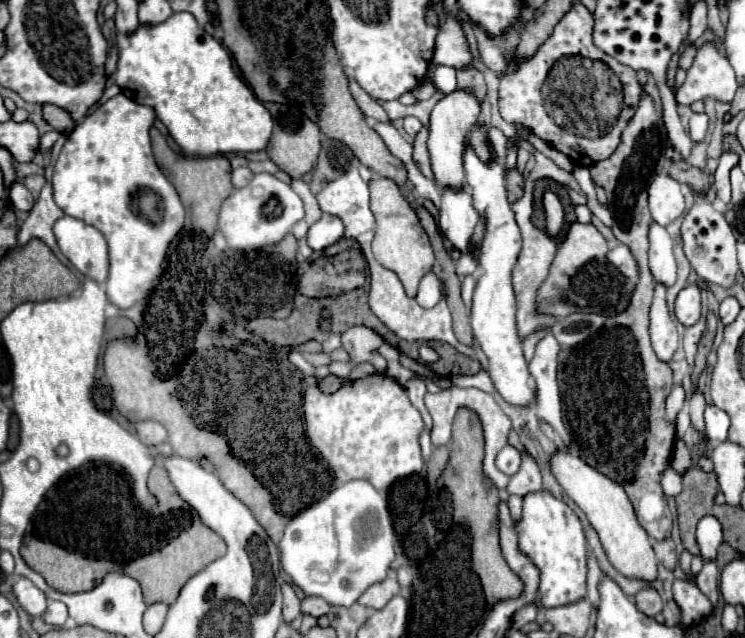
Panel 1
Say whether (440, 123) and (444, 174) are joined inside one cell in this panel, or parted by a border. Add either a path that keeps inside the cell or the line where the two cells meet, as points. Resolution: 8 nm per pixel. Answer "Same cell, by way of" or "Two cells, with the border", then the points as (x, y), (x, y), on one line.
Same cell, by way of (441, 149)

